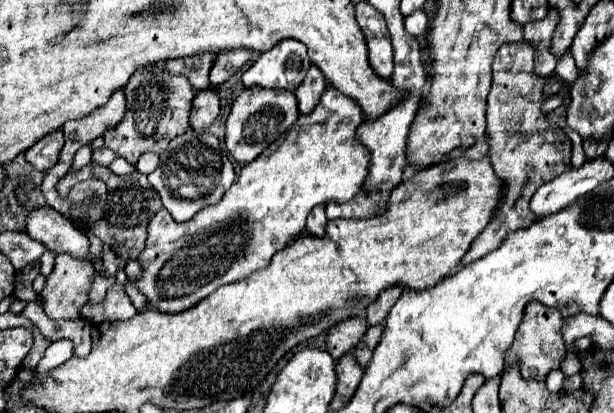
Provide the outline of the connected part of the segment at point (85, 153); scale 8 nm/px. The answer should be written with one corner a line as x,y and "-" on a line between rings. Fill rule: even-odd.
86,145
86,147
82,147
76,155
74,155
74,163
72,163
72,171
78,171
78,169
82,169
82,167
86,167
88,163
90,163
90,153
92,153
92,149

